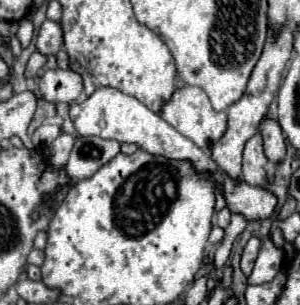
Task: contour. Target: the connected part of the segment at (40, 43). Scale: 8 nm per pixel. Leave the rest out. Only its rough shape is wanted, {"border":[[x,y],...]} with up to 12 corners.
{"border":[[45,20],[39,28],[37,50],[45,56],[63,48],[63,28]]}

